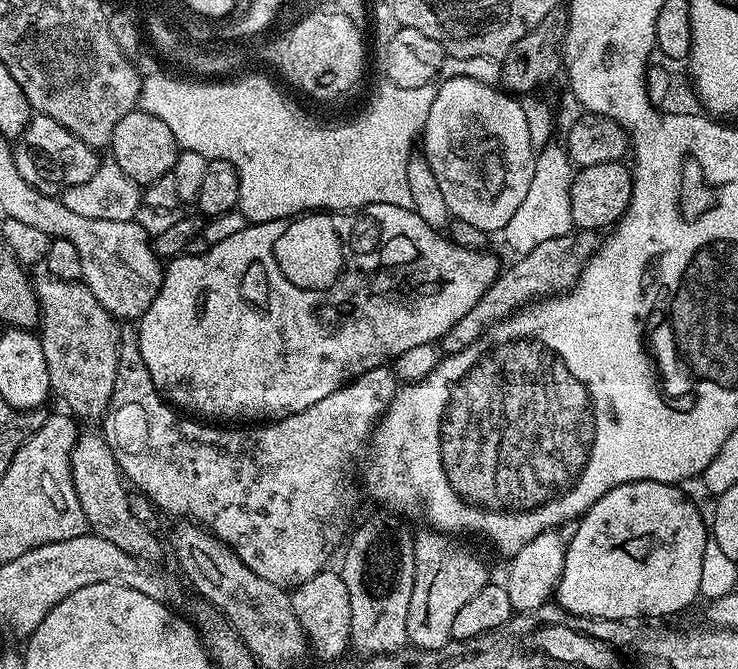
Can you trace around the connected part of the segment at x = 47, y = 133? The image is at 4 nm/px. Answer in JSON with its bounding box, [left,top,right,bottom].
[13,114,102,197]

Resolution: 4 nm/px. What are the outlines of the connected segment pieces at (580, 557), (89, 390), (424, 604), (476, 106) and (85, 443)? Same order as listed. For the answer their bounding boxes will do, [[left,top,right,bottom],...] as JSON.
[[554,480,710,622],[34,274,121,421],[406,530,490,650],[422,76,536,234],[72,431,160,562]]

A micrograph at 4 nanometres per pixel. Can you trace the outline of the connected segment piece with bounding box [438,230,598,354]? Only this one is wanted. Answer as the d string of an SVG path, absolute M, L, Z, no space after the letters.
M583 230L570 231L565 236L550 238L547 242L538 242L534 250L523 253L517 264L512 264L503 269L496 281L488 287L486 294L482 294L479 302L453 328L438 341L439 347L444 347L445 353L461 352L469 348L473 342L484 335L493 324L505 320L521 306L527 306L541 298L568 291L583 270L589 258L598 247L596 232Z

